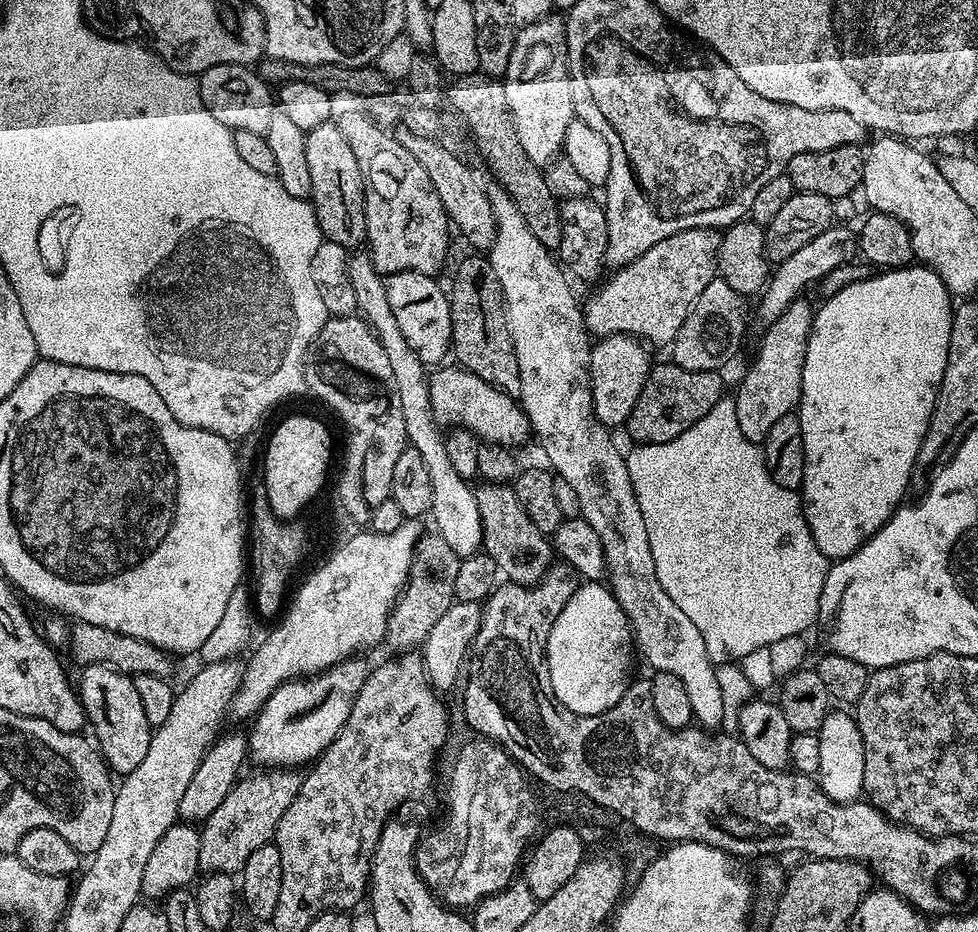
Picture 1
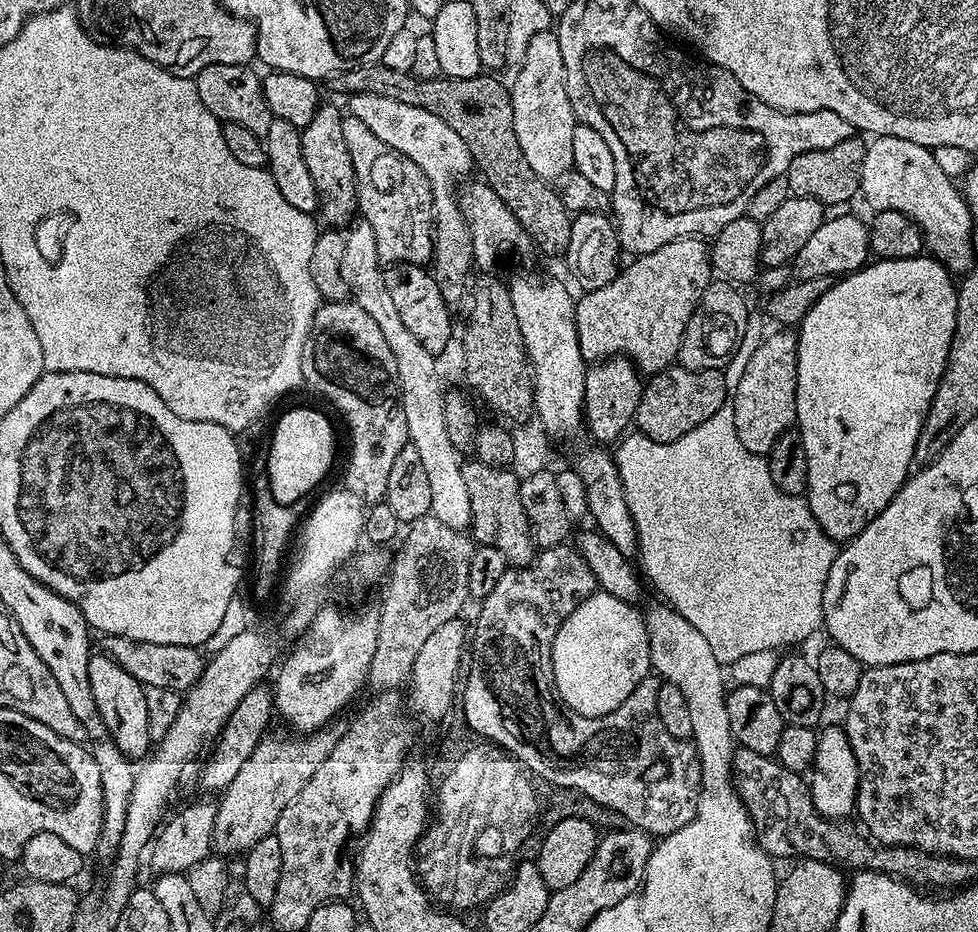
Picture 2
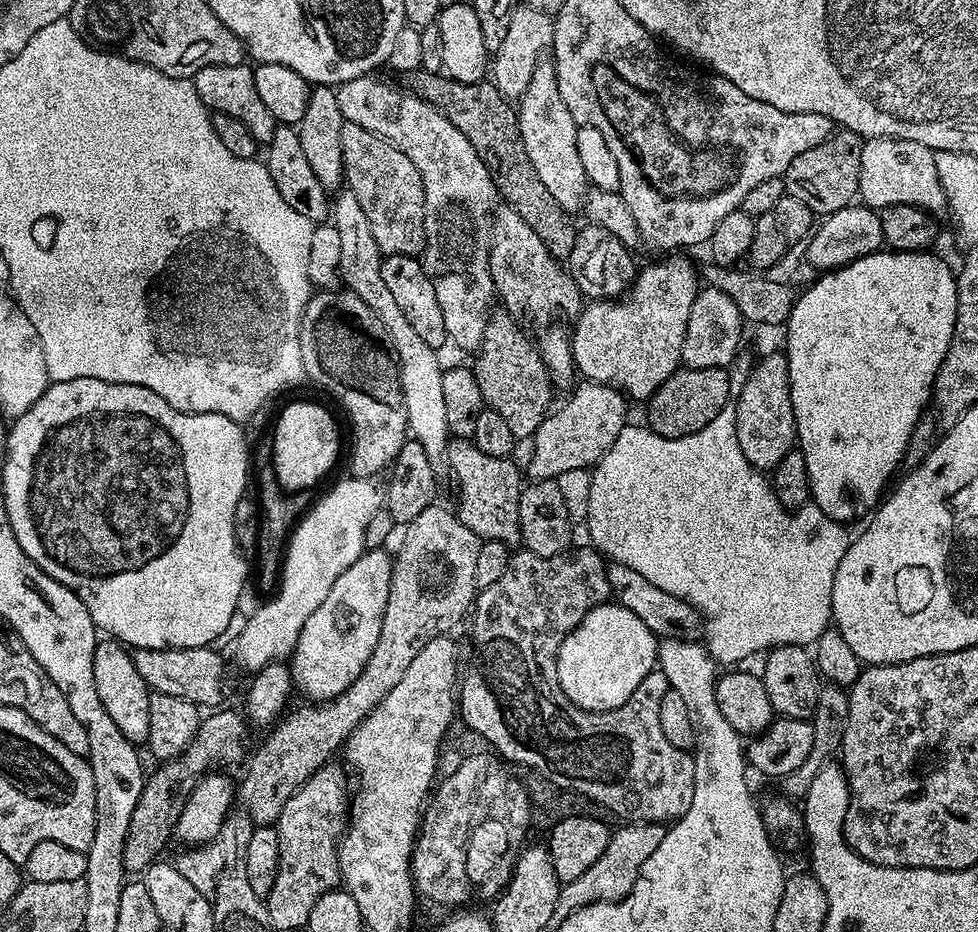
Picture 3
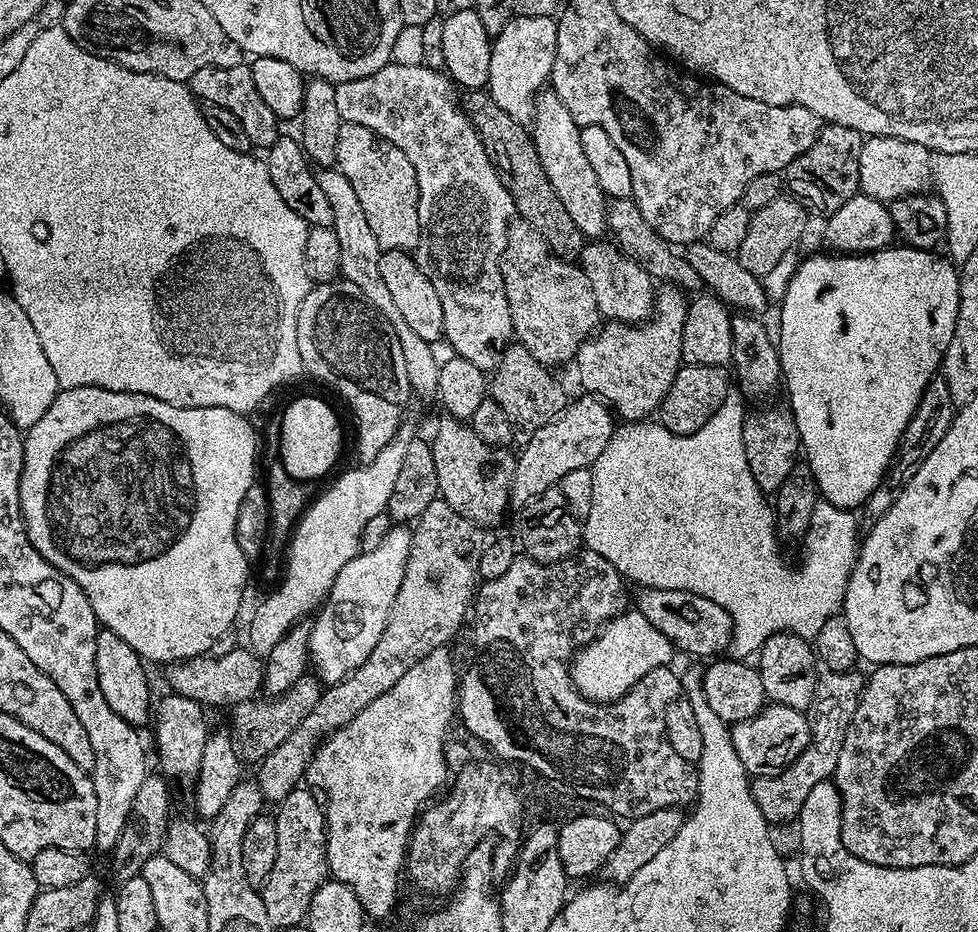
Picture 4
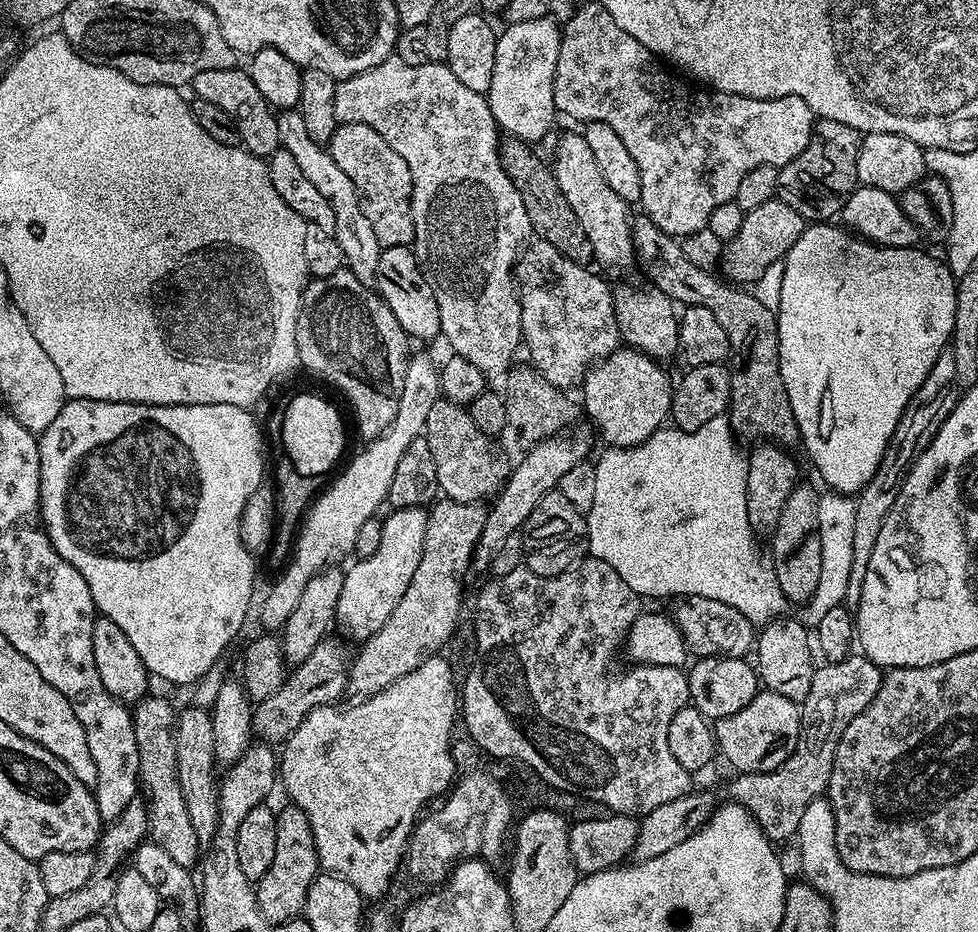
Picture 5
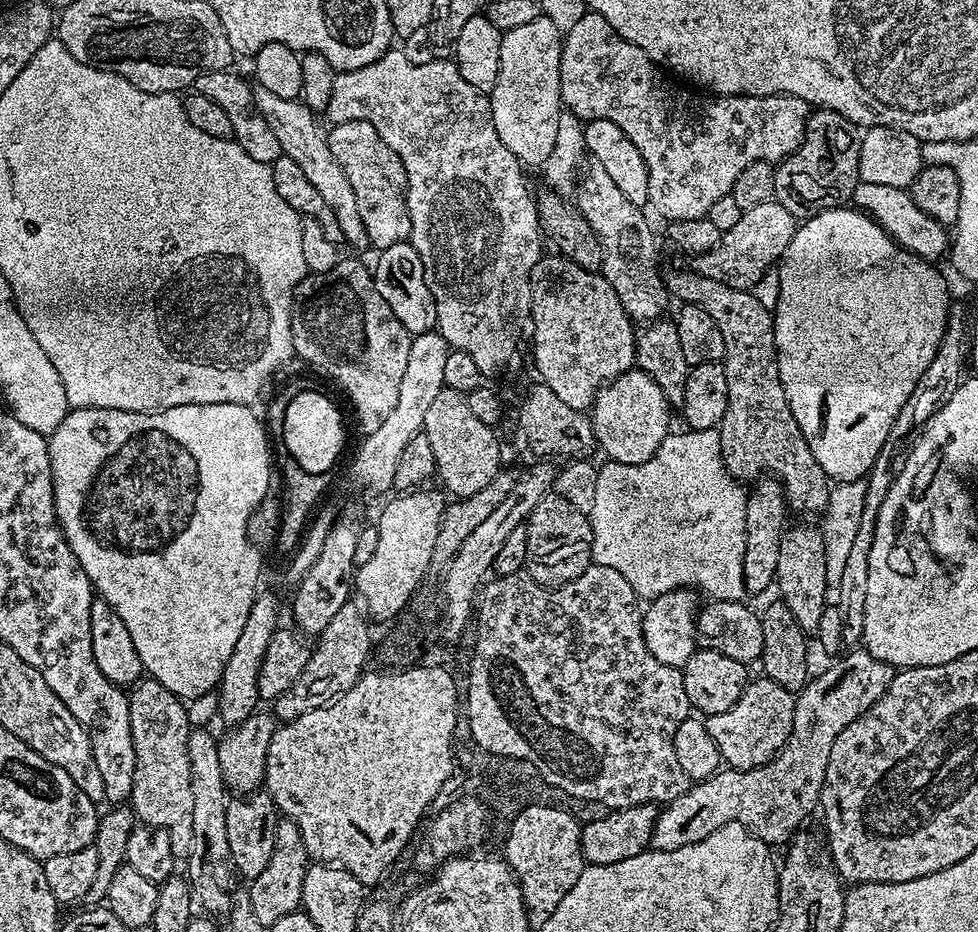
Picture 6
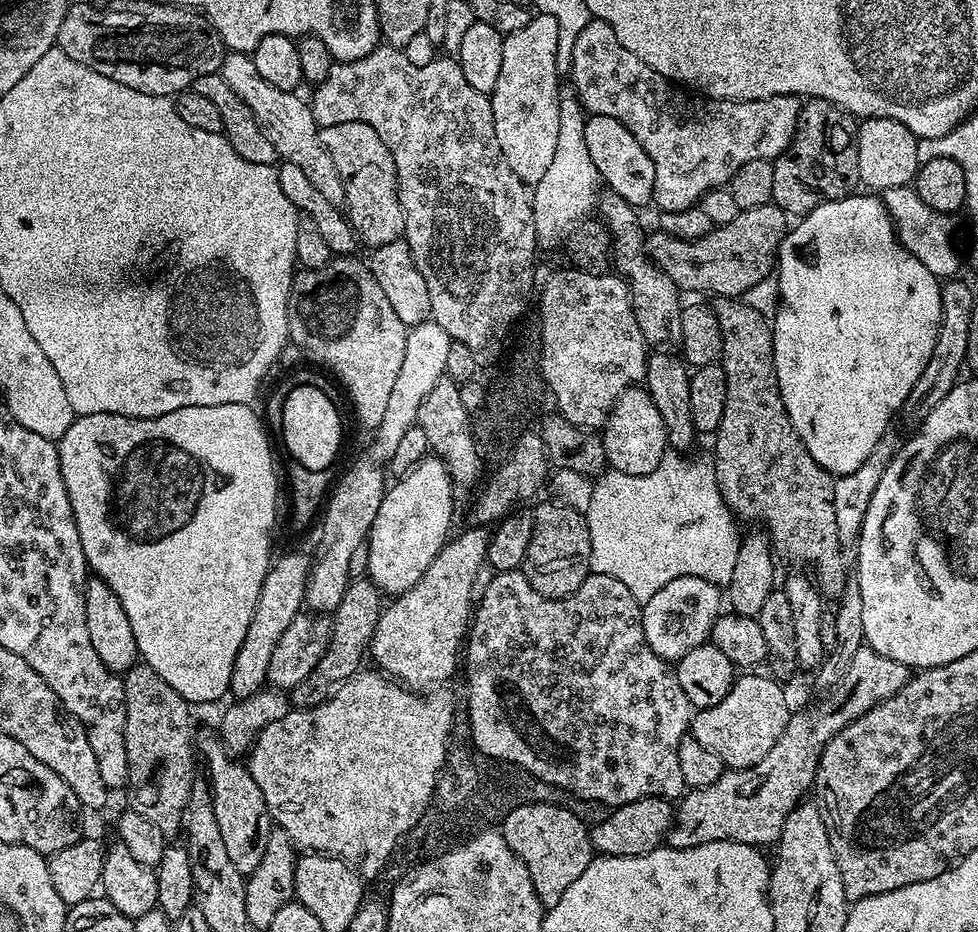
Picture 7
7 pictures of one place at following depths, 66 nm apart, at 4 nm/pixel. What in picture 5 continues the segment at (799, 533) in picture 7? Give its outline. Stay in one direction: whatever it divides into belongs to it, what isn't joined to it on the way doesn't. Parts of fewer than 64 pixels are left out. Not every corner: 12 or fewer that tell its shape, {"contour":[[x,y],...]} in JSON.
{"contour":[[632,226],[639,267],[726,330],[733,433],[799,445],[780,373],[777,313]]}

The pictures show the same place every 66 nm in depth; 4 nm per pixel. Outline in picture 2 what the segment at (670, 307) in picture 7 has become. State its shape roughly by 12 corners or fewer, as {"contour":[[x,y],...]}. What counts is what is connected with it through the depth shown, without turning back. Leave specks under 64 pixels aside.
{"contour":[[555,31],[510,84],[514,134],[538,178],[573,171],[578,121]]}

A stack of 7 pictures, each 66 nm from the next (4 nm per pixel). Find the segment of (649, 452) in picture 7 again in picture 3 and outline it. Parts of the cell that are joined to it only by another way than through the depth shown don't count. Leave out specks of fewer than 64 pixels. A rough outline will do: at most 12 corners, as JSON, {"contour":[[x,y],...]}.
{"contour":[[668,256],[570,328],[577,373],[651,400],[681,367],[698,268]]}

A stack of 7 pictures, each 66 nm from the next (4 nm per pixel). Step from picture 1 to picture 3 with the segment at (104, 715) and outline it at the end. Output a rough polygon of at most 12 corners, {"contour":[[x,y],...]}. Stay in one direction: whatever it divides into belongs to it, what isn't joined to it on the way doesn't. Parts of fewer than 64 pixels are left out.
{"contour":[[115,638],[94,650],[94,687],[118,730],[143,745],[150,689]]}

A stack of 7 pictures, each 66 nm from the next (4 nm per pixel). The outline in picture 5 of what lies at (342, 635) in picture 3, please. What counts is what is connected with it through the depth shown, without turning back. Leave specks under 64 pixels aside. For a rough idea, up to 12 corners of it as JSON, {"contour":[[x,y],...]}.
{"contour":[[428,514],[383,517],[378,550],[344,573],[335,623],[382,630],[422,558]]}

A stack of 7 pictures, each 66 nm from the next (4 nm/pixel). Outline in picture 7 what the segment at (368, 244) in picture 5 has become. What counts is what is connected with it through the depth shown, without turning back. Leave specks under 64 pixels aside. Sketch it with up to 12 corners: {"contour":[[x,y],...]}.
{"contour":[[251,55],[219,75],[250,106],[277,157],[337,206],[344,180],[309,101],[278,90]]}

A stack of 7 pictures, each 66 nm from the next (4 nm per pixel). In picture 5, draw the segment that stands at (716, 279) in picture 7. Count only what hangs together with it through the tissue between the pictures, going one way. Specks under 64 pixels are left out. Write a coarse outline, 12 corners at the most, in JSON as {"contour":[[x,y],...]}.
{"contour":[[779,198],[744,213],[722,268],[740,286],[787,257],[804,216]]}

